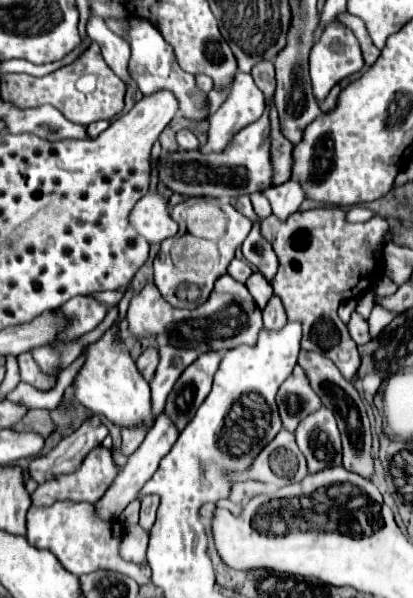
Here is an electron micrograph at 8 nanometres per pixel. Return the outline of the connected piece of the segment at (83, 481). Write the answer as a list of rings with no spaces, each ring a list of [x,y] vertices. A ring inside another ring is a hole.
[[[96,446],[90,456],[86,456],[84,464],[80,466],[80,470],[76,470],[74,476],[58,476],[50,482],[44,482],[36,488],[36,492],[32,494],[32,504],[34,506],[50,506],[58,500],[74,500],[74,502],[92,502],[96,504],[104,492],[110,488],[112,480],[116,478],[118,468],[114,464],[111,451],[104,446]]]

